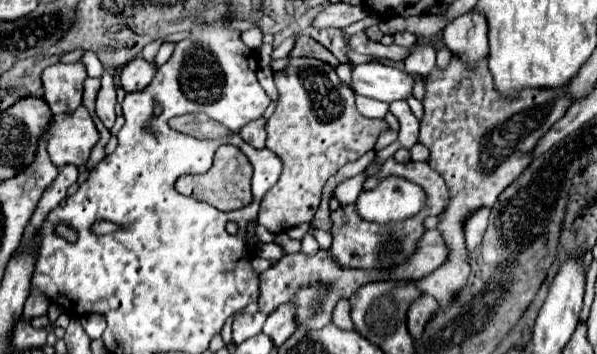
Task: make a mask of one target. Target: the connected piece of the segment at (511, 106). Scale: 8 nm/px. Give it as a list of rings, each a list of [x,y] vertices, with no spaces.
[[[453,58],[447,70],[433,68],[429,74],[423,106],[425,116],[421,120],[419,142],[429,148],[429,164],[443,176],[449,188],[449,204],[439,214],[437,226],[445,246],[449,246],[449,256],[441,268],[423,276],[417,286],[425,294],[437,298],[445,308],[455,302],[455,296],[471,274],[465,246],[465,220],[481,208],[491,208],[499,194],[519,178],[531,162],[533,146],[559,118],[563,118],[569,100],[565,100],[565,88],[521,90],[517,100],[501,100],[493,88],[487,60],[475,70],[469,70],[463,62]]]

